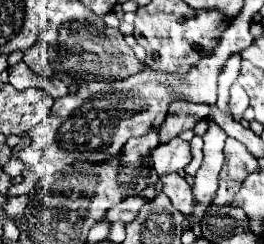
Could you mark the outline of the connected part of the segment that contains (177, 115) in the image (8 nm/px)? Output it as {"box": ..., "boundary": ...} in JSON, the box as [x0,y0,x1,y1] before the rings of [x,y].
{"box":[160,102,210,142],"boundary":[[[176,102],[170,110],[174,110],[172,114],[168,114],[166,122],[160,128],[160,142],[168,142],[174,136],[178,136],[184,130],[192,130],[196,126],[196,122],[208,118],[210,108],[208,106],[194,106],[194,104],[182,104]]]}

